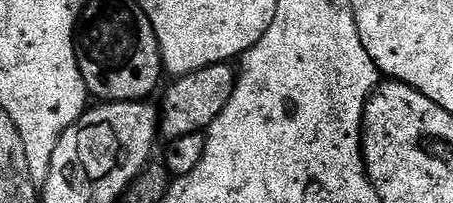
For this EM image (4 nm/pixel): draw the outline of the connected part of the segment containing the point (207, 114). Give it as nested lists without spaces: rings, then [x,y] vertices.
[[[232,64],[212,65],[189,73],[185,77],[178,77],[172,83],[166,84],[165,98],[159,104],[159,133],[166,142],[179,139],[183,135],[205,133],[211,123],[227,107],[231,95],[237,86],[238,70]]]

